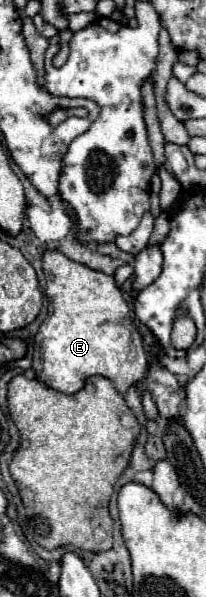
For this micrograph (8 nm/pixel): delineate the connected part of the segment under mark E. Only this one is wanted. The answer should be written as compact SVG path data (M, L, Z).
M62 252L44 254L44 276L48 296L48 316L34 342L34 370L38 382L64 394L76 394L92 376L112 380L120 394L140 382L148 370L148 358L132 312L116 288L112 276L82 266Z

